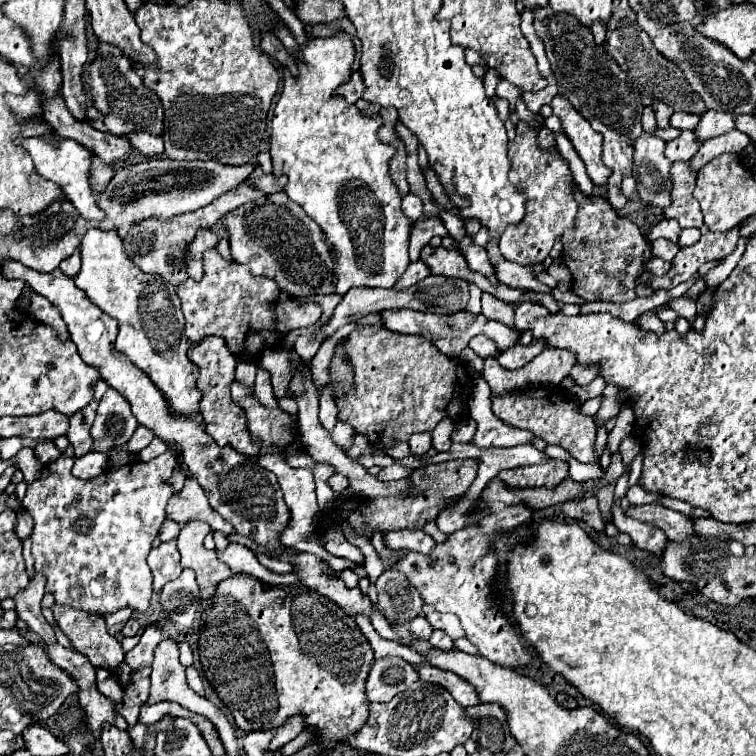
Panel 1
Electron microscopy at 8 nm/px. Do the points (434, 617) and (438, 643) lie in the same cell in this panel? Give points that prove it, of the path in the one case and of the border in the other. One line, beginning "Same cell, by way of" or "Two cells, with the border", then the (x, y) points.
Two cells, with the border (434, 630), (444, 631), (445, 633), (447, 633), (447, 635), (449, 635), (449, 637), (451, 637), (451, 639), (454, 640)

